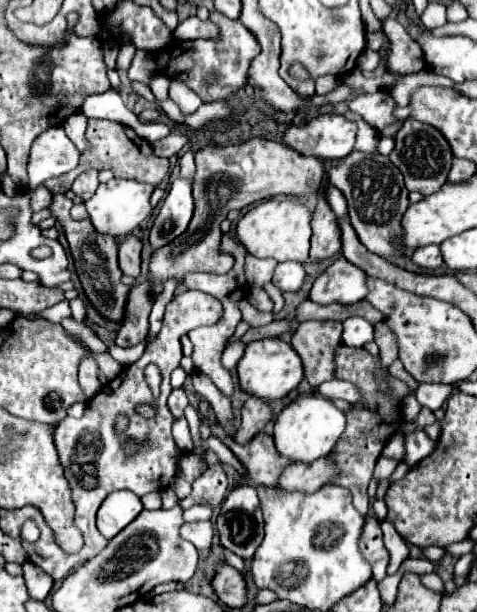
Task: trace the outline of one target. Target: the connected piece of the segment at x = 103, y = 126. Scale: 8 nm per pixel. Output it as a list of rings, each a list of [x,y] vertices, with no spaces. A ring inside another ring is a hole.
[[[89,119],[87,125],[87,141],[91,143],[91,149],[87,153],[81,155],[81,163],[77,169],[73,169],[69,175],[59,177],[59,187],[55,187],[53,183],[47,183],[47,187],[51,185],[51,191],[69,191],[71,189],[71,179],[79,177],[83,171],[87,169],[111,170],[117,177],[123,179],[135,179],[135,181],[143,181],[149,183],[153,187],[157,187],[163,177],[169,171],[169,159],[161,159],[157,155],[153,155],[151,145],[141,139],[139,135],[135,135],[133,129],[125,129],[125,125],[117,123],[117,121],[107,121],[107,119]]]

